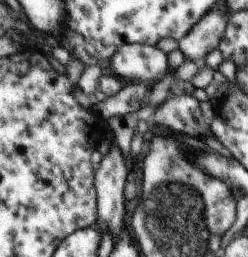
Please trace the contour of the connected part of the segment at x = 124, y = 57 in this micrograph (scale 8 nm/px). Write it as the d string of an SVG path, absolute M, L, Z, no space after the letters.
M126 44L110 58L110 68L118 78L146 82L150 86L168 74L166 53L156 46Z

